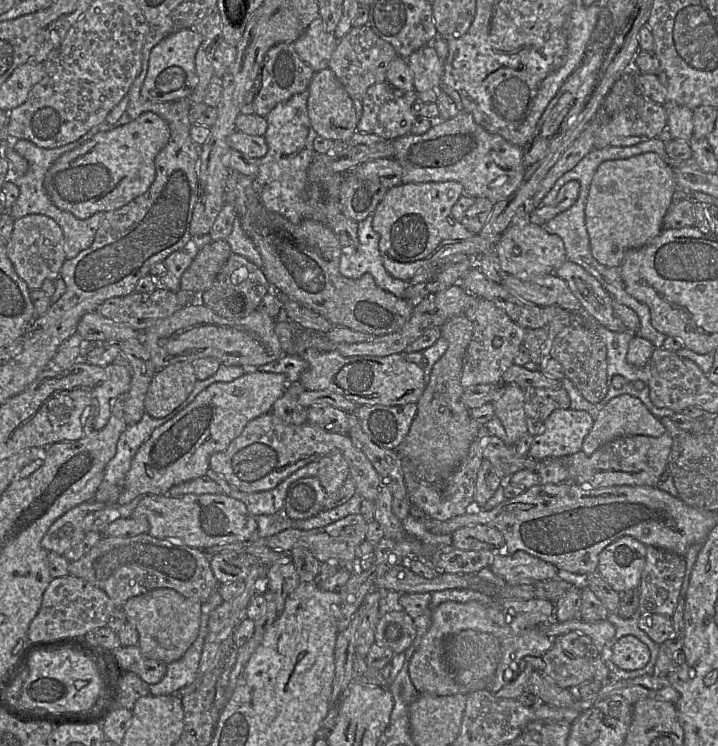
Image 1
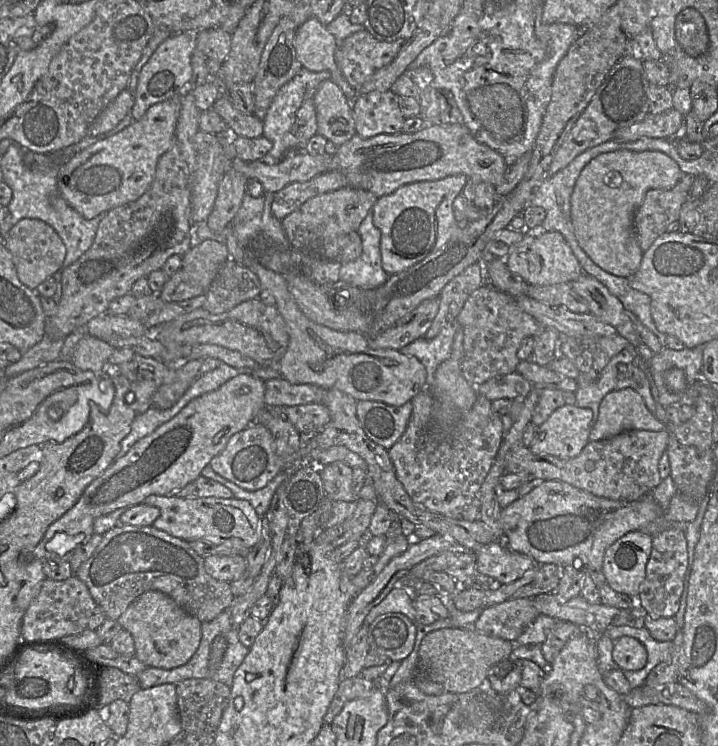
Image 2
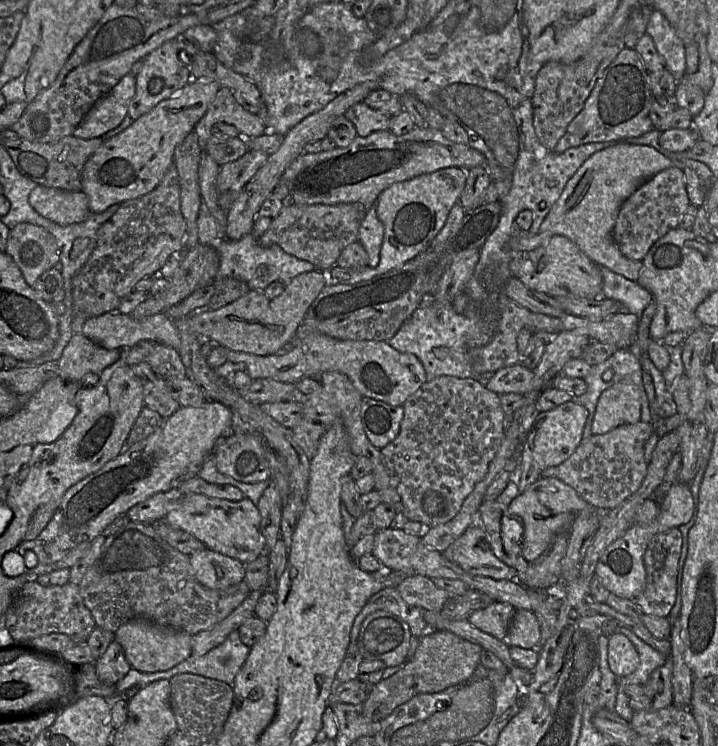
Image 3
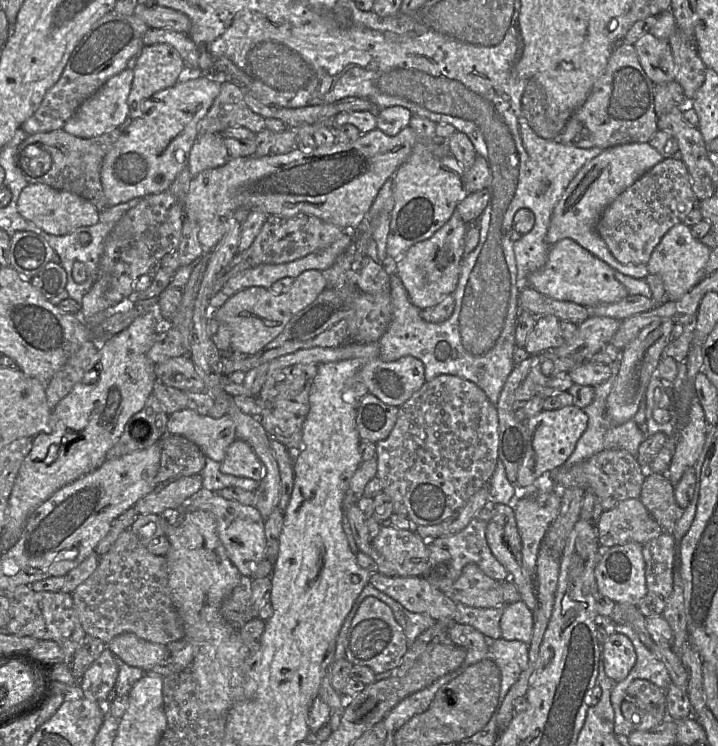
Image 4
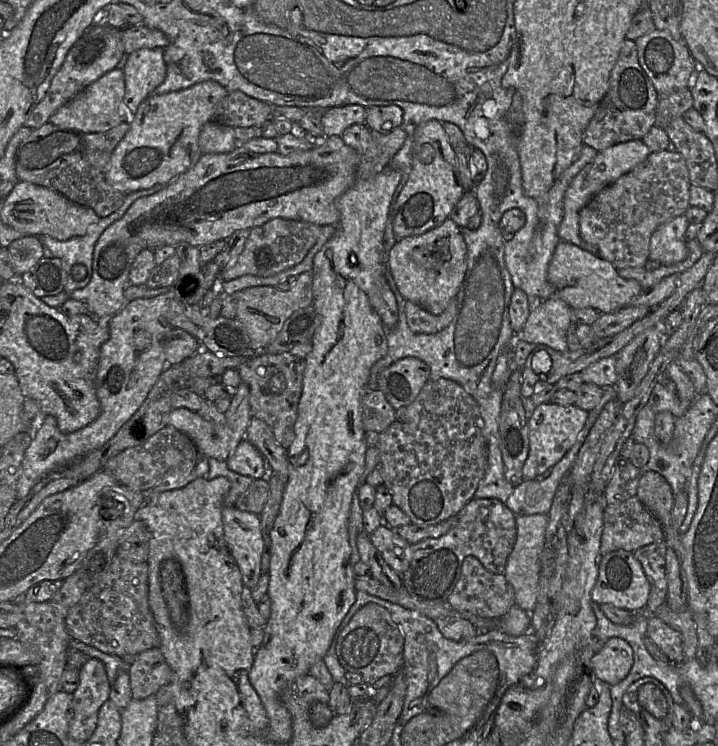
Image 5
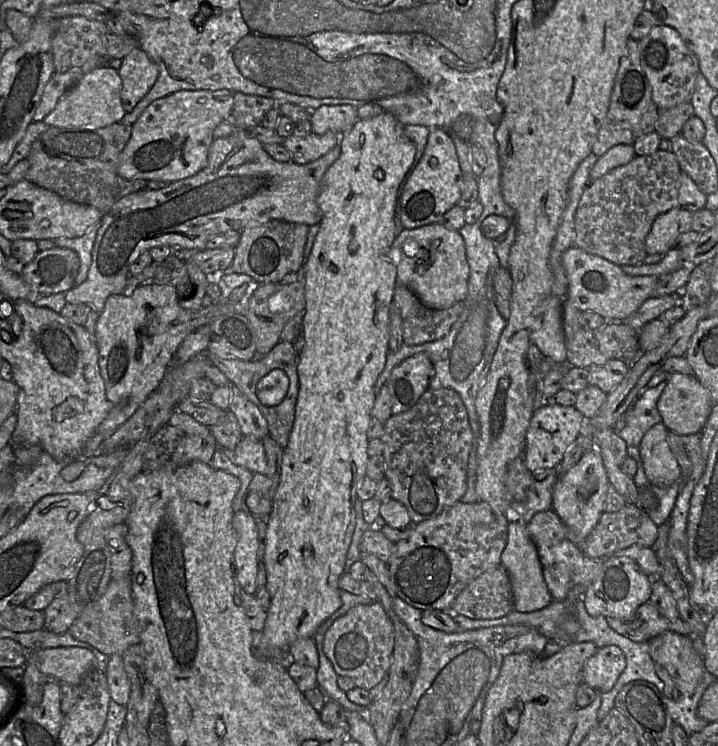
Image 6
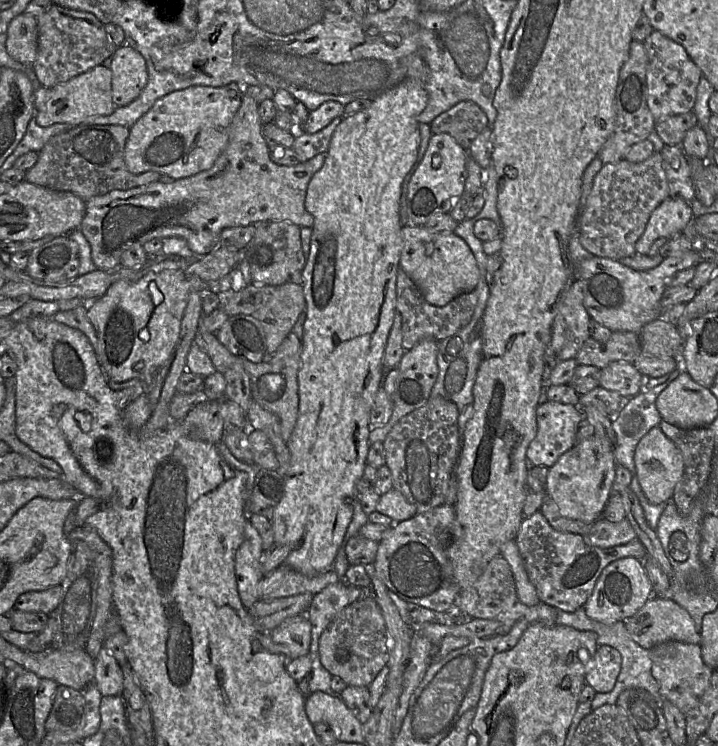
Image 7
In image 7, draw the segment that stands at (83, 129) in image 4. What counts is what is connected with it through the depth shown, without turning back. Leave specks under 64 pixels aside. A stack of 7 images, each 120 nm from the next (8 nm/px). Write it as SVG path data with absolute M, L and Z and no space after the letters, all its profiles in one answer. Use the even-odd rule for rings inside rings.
M101 64L49 88L45 109L36 112L34 116L37 124L41 127L49 127L56 123L78 126L88 117L112 114L117 105L112 100L111 83L112 72L110 68Z

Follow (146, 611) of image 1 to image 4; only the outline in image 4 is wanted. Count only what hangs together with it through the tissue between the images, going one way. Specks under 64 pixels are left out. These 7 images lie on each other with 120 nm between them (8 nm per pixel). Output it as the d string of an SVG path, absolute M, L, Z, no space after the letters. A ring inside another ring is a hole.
M131 632L115 636L106 644L106 648L123 663L146 672L169 656L166 645L146 641Z

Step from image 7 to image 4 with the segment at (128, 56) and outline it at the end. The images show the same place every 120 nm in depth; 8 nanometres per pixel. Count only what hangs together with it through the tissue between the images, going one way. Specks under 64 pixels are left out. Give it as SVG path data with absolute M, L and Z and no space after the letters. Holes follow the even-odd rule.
M168 44L144 46L136 59L134 77L127 98L130 119L141 114L142 103L178 82L185 63L177 50Z

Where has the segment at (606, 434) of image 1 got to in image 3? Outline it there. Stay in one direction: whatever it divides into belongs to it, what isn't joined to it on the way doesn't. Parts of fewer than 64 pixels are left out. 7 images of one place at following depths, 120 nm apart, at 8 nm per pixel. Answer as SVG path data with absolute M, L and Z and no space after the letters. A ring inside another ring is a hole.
M622 379L602 392L592 423L592 434L603 435L624 424L641 422L641 396L630 379Z

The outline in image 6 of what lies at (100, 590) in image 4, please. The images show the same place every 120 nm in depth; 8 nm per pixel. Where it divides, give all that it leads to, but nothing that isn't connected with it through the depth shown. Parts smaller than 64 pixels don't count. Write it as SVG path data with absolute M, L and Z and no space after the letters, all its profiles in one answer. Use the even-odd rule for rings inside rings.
M130 577L111 579L104 594L81 610L68 632L75 639L89 643L108 656L122 655L130 646L139 644L140 632L134 612Z

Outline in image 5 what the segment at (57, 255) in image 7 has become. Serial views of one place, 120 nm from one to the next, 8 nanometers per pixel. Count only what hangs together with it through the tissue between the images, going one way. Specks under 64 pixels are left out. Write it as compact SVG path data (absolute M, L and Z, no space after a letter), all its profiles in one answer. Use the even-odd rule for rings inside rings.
M43 257L18 279L39 298L54 296L64 290L66 273L59 258Z

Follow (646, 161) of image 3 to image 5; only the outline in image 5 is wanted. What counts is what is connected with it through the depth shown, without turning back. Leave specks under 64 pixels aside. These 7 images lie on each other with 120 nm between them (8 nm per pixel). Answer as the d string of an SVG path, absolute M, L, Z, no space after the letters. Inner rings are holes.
M631 140L616 144L597 153L568 186L563 201L563 219L558 228L560 241L570 242L581 249L597 255L597 249L586 243L580 236L579 214L589 201L602 189L615 182L619 177L631 171L651 154L650 149L642 140Z

